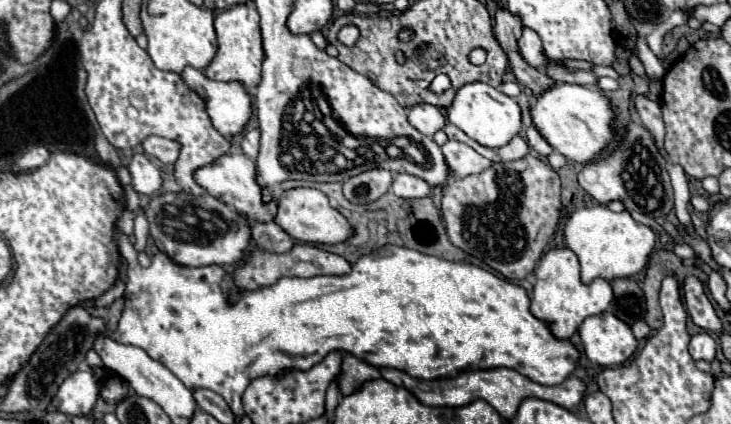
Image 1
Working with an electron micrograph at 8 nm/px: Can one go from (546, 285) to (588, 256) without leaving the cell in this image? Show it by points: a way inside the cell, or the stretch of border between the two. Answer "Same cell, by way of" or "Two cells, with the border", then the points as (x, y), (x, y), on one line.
Two cells, with the border (568, 247), (569, 249), (572, 249), (572, 252), (575, 252), (575, 255), (579, 258), (580, 276), (584, 283)

